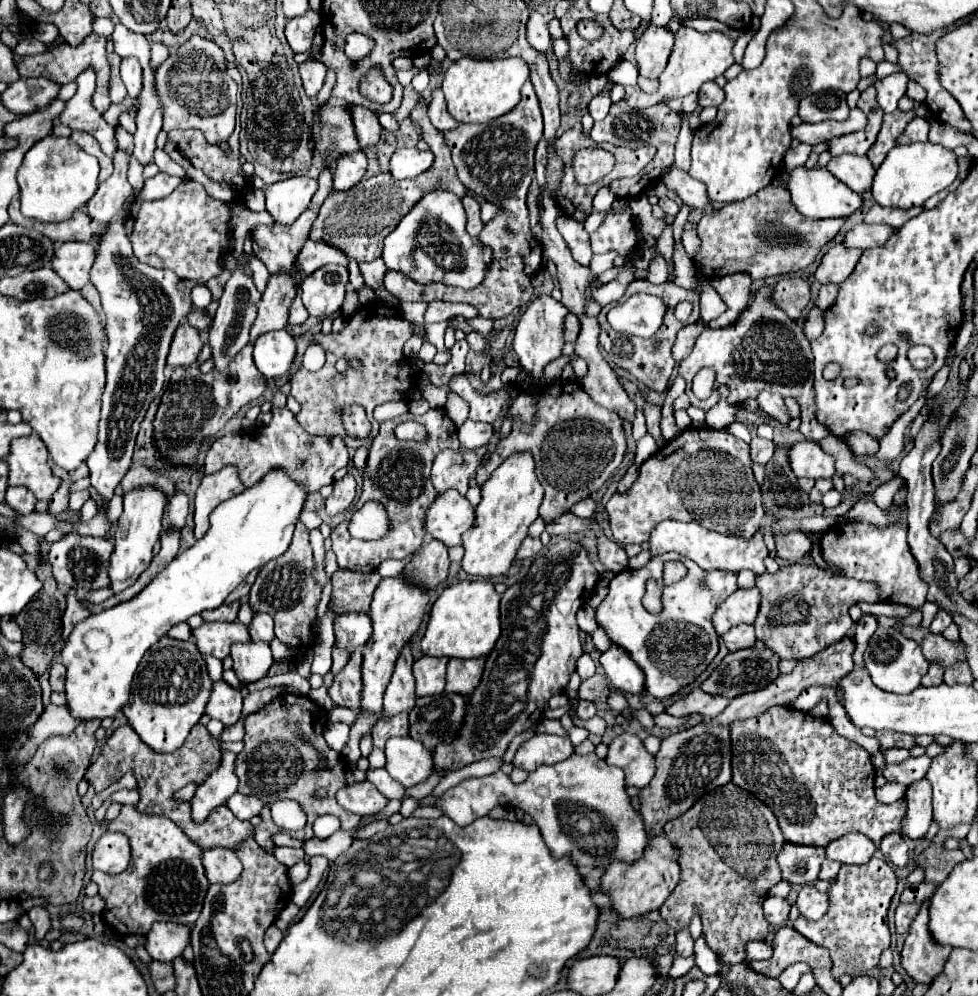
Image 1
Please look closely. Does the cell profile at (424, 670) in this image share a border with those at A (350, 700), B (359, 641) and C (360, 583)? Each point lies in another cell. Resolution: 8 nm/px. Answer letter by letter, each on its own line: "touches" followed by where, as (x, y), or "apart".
A: apart
B: apart
C: apart

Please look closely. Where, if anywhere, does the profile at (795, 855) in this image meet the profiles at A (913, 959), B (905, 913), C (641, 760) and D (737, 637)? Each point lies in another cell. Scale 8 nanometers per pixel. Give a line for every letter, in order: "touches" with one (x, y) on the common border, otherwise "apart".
A: apart
B: apart
C: apart
D: apart

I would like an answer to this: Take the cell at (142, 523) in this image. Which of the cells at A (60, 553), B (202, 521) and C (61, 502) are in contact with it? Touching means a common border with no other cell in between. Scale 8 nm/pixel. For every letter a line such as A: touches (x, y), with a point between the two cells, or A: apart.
A: touches (108, 563)
B: apart
C: apart

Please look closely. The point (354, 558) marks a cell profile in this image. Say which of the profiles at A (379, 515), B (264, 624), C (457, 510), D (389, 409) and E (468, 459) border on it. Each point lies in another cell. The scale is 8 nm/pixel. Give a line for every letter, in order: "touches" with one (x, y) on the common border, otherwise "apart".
A: touches (370, 539)
B: apart
C: touches (425, 515)
D: touches (392, 418)
E: touches (432, 464)

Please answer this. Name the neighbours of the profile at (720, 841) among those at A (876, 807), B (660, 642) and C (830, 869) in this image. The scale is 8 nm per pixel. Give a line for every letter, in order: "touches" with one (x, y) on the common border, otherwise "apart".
A: touches (764, 803)
B: apart
C: apart

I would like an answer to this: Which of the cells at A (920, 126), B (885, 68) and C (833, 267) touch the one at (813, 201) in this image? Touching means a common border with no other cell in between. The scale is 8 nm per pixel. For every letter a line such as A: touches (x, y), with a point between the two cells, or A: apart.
A: apart
B: apart
C: apart

